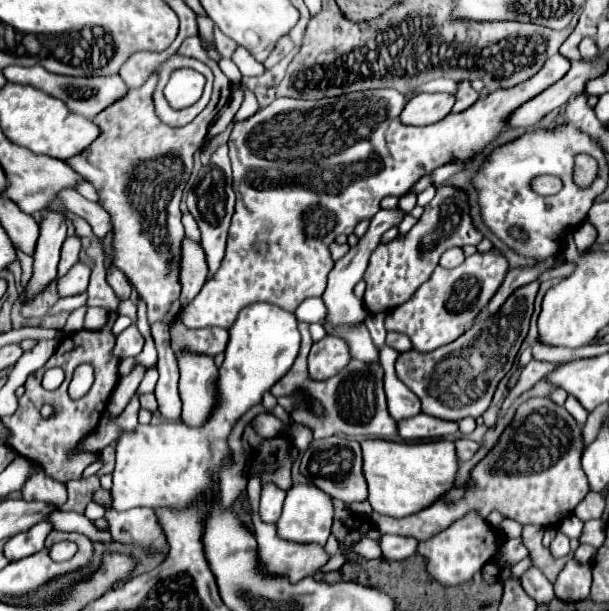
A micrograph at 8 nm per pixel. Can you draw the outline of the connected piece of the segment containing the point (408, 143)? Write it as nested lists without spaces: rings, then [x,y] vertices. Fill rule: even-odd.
[[[560,53],[552,55],[534,75],[534,79],[528,79],[512,89],[498,89],[486,97],[480,97],[464,113],[450,113],[442,121],[424,127],[410,127],[400,123],[404,97],[398,95],[396,89],[358,91],[320,101],[282,97],[260,109],[250,119],[236,121],[228,139],[228,149],[238,207],[234,207],[226,255],[216,275],[204,283],[202,291],[184,309],[183,324],[192,329],[210,325],[228,329],[236,321],[238,311],[250,303],[266,301],[294,313],[304,299],[320,297],[326,289],[326,277],[334,267],[328,245],[338,235],[352,233],[360,221],[372,219],[380,211],[380,201],[386,195],[406,195],[422,175],[448,163],[450,157],[466,161],[480,153],[506,127],[506,117],[516,107],[552,83],[560,81],[568,69],[570,61],[566,57]]]

